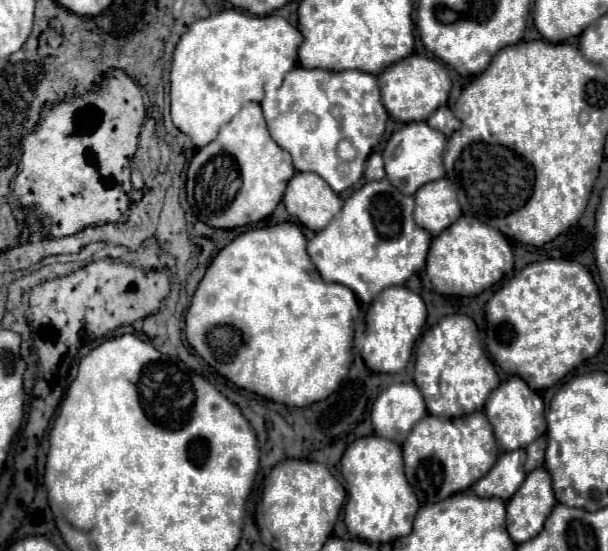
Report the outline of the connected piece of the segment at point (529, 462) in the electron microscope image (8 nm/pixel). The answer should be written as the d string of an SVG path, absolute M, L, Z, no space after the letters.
M538 437L536 441L532 441L528 447L526 447L526 453L528 453L528 459L526 459L526 473L538 469L544 465L544 451L546 451L546 437Z

